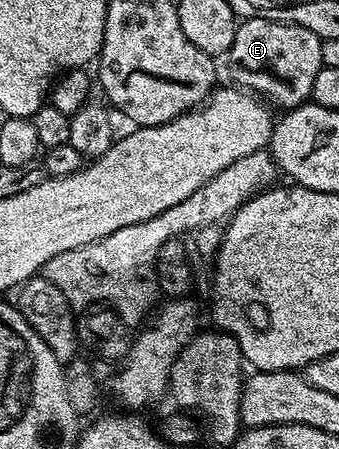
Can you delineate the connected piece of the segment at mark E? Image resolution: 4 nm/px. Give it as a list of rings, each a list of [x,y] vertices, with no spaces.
[[[254,16],[242,19],[235,30],[235,42],[231,42],[227,53],[232,83],[264,98],[270,105],[278,104],[281,110],[296,108],[311,97],[315,74],[323,66],[322,43],[320,36],[298,24]]]

